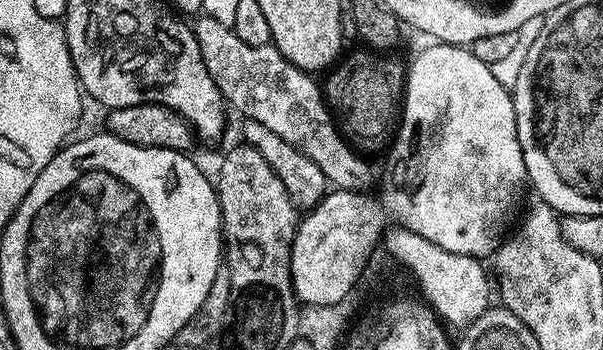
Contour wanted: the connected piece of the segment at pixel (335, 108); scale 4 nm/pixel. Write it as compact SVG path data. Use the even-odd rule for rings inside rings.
M370 50L362 51L366 52L354 52L351 56L343 55L333 65L332 71L329 73L331 76L327 78L326 82L324 81L325 101L347 144L362 154L378 151L381 153L391 143L396 132L396 125L400 120L400 101L404 96L407 69L400 61L389 60L386 57L389 55L375 54Z

